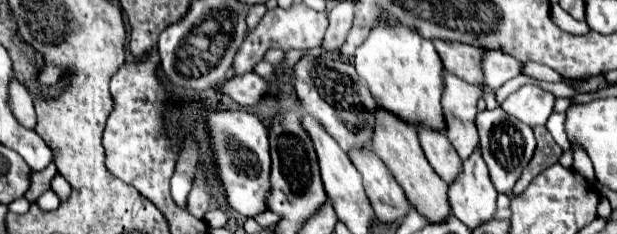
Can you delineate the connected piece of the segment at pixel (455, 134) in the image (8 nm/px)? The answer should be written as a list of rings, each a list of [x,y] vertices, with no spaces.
[[[446,73],[444,85],[446,89],[442,95],[442,107],[446,115],[446,135],[460,159],[466,159],[478,147],[478,129],[474,125],[474,117],[478,113],[476,101],[484,93],[494,94],[495,90],[487,87],[484,92],[480,87],[468,85],[466,81],[454,77],[452,73]]]

